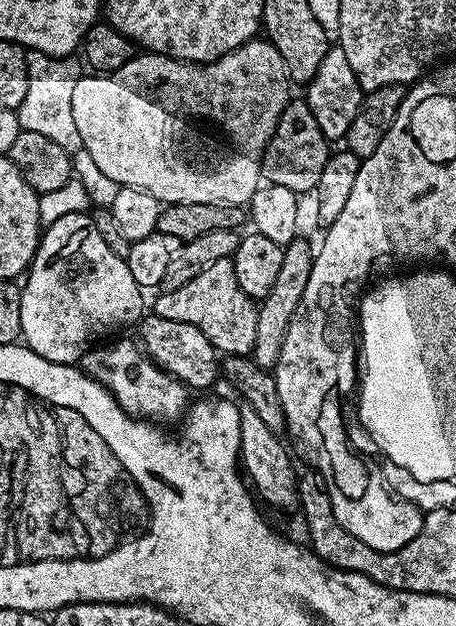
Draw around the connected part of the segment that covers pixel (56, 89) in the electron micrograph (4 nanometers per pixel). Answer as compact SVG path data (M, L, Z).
M25 51L28 64L26 98L17 109L21 131L45 135L50 142L57 143L62 150L73 156L82 150L82 136L75 125L73 112L74 86L84 74L75 55L48 56L41 51Z

